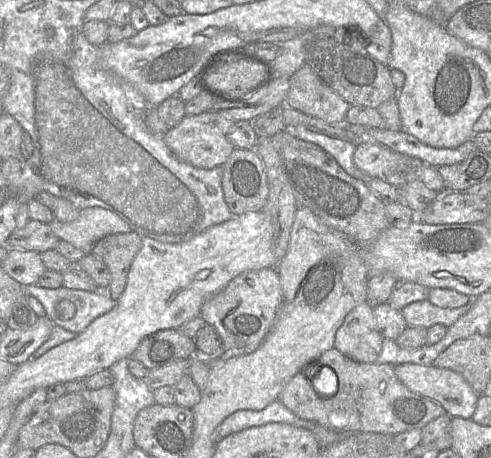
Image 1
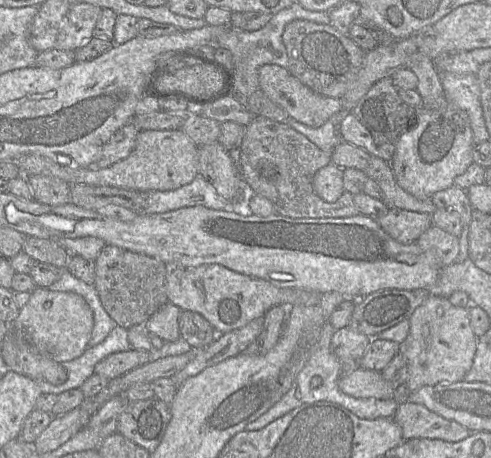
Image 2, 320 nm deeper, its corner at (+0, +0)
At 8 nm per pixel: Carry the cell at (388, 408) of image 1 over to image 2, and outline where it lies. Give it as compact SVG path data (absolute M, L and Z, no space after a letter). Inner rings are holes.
M410 401L400 402L392 419L400 427L404 441L427 438L459 442L471 433L459 423Z

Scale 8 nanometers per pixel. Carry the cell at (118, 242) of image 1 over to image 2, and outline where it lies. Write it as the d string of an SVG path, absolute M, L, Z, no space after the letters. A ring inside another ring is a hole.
M106 244L95 259L94 286L101 303L118 326L126 329L145 322L168 302L166 266L162 261Z

